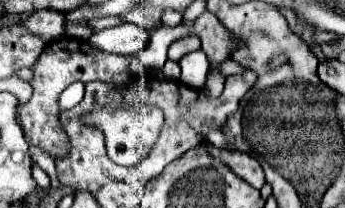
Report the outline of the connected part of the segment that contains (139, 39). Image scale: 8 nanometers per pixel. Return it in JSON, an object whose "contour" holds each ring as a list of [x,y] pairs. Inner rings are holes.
{"contour":[[[122,23],[116,27],[108,27],[102,31],[92,33],[88,39],[90,45],[94,45],[100,51],[116,53],[116,55],[136,55],[144,49],[148,41],[148,31],[140,29],[134,23]]]}

